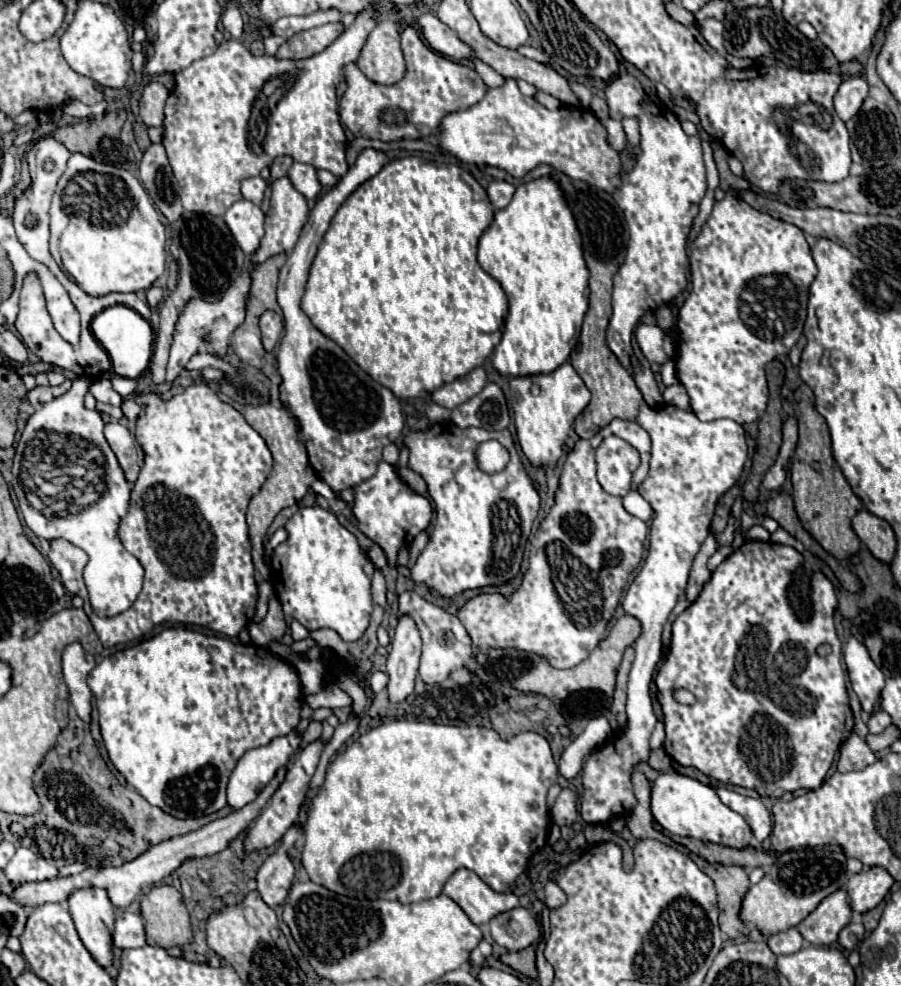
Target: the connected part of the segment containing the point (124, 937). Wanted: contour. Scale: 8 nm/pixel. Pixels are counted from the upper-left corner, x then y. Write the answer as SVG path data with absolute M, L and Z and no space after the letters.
M123 913L115 921L113 945L117 949L131 949L131 947L143 947L145 945L145 929L143 929L141 915Z

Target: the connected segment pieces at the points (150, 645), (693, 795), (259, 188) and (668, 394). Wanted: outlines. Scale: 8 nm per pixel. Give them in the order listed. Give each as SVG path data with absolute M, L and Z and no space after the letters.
M173 627L173 629L165 629L159 635L155 635L149 641L143 641L131 649L123 649L117 651L115 655L105 657L91 673L87 679L95 701L97 701L97 711L99 711L99 725L101 725L101 735L103 735L103 743L105 749L109 753L111 763L117 767L117 771L125 777L125 781L141 795L145 797L151 805L159 807L161 811L177 817L177 819L189 819L189 817L203 817L203 815L211 815L217 813L219 809L223 809L227 805L225 801L225 787L229 781L231 771L235 769L237 761L243 757L245 751L261 747L271 743L271 739L275 737L283 737L289 735L297 723L299 723L299 711L301 711L301 687L299 687L299 677L295 675L295 669L281 661L279 657L271 655L267 649L257 647L257 645L241 645L241 643L231 643L229 639L221 639L221 637L207 637L201 633L195 633L191 629L185 627Z
M661 773L651 787L651 813L655 821L671 835L695 837L729 847L747 847L751 841L751 829L745 819L721 803L715 789L699 783L697 779L679 773Z
M249 177L241 183L241 195L243 199L255 203L255 205L261 205L263 201L263 193L265 193L265 187L267 183L261 179L261 177Z
M675 383L675 385L667 387L667 389L663 391L663 399L665 399L665 403L671 403L671 405L675 405L675 407L689 409L687 391L685 391L685 387L683 387L683 385L679 385L679 383Z

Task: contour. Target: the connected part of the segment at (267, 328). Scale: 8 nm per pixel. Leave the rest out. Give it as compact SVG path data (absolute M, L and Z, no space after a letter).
M265 311L259 319L259 325L261 325L261 335L263 335L263 347L267 351L273 351L273 347L279 341L279 333L283 329L283 317L273 311Z

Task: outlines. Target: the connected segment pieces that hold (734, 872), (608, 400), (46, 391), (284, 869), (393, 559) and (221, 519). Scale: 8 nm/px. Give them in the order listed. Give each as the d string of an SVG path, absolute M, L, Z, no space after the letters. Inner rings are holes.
M673 842L673 846L683 853L687 853L691 859L711 875L717 887L717 899L719 899L719 925L729 939L741 939L745 931L745 923L741 921L741 903L745 893L749 891L749 875L739 865L721 865L721 863L709 863L688 851L684 846Z
M539 165L521 179L511 179L501 169L491 169L491 171L493 171L495 179L505 179L505 181L511 181L513 185L521 185L523 181L533 181L533 179L539 179L539 177L553 177L561 187L565 201L567 201L569 209L573 211L577 229L583 237L583 257L585 257L585 263L587 263L589 273L591 273L591 277L589 277L591 295L589 295L589 311L585 315L583 329L581 329L579 347L571 353L569 363L575 367L575 371L585 381L587 389L591 391L591 401L589 401L587 409L583 411L583 415L577 419L575 431L579 433L579 437L587 439L587 437L593 437L597 429L607 427L613 419L635 421L635 417L639 413L639 405L643 401L641 391L637 389L633 375L621 365L621 361L613 355L613 351L607 347L607 341L605 341L605 331L607 331L607 325L609 325L609 319L611 319L613 275L619 271L619 267L625 259L623 257L623 237L621 237L621 229L625 227L623 211L619 209L619 205L615 203L611 193L601 191L601 189L589 185L589 183L583 183L583 181L573 181L567 175L555 171L549 165ZM581 369L585 369L585 371L581 371Z
M61 385L61 387L35 387L33 391L29 391L27 393L27 399L29 399L29 403L33 405L33 407L37 407L37 405L41 405L41 403L47 403L47 401L51 401L51 399L55 399L57 395L61 395L61 393L65 393L67 389Z
M277 849L273 855L265 859L255 879L257 879L257 891L261 893L263 901L269 907L277 907L287 899L293 873L295 873L293 863L283 849Z
M381 461L377 465L377 473L371 479L365 479L363 483L353 487L353 515L357 519L359 531L383 549L387 557L387 567L397 567L399 551L409 547L415 535L431 525L433 507L427 497L411 491L409 485L401 481L393 465Z
M205 383L203 385L191 385L187 387L183 393L171 397L169 401L161 401L157 395L135 395L135 401L145 405L143 409L143 415L137 419L137 429L135 429L135 437L137 437L137 443L141 445L143 453L145 453L145 459L143 459L143 467L141 467L141 473L139 473L139 479L135 481L133 485L133 491L131 491L131 503L129 503L129 513L125 515L125 519L121 521L119 525L119 539L123 543L123 547L135 555L139 559L139 563L143 565L145 569L145 583L143 583L143 591L139 595L139 599L135 601L135 605L129 609L129 611L123 611L115 617L99 617L93 609L91 609L91 603L89 603L89 593L87 593L87 587L85 587L85 581L83 581L83 569L85 569L85 563L89 561L85 551L75 547L73 543L65 541L65 539L53 539L51 541L51 547L49 547L49 561L53 563L53 567L59 571L61 575L61 581L63 581L63 587L69 591L69 593L75 593L79 597L83 597L85 601L85 613L89 615L103 647L111 649L111 647L117 647L117 645L127 645L131 641L137 641L141 639L143 635L147 635L149 631L153 631L157 625L161 623L169 623L169 625L191 625L193 623L193 617L201 615L201 613L207 613L207 617L203 617L203 627L211 629L211 631L217 631L217 633L223 633L225 637L229 639L235 639L247 625L249 621L253 619L255 615L255 605L257 605L257 583L253 579L255 575L255 569L253 569L253 561L251 561L251 541L249 541L249 527L247 527L247 521L245 521L245 513L247 513L247 505L249 505L249 499L261 489L263 481L267 479L271 467L273 467L273 459L271 459L271 453L267 449L267 443L263 441L263 437L245 421L245 417L233 409L229 403L223 403L219 401L219 397L215 395L213 389L209 389Z

